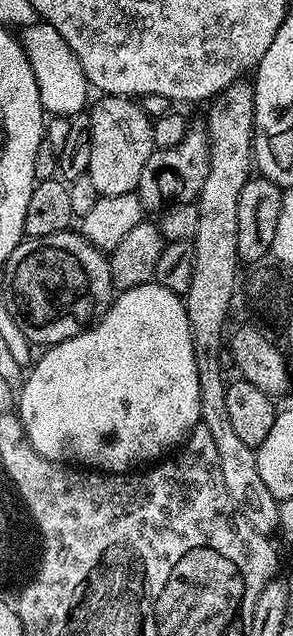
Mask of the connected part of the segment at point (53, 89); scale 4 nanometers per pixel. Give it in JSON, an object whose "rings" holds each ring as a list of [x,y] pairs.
{"rings":[[[37,21],[25,26],[19,32],[18,38],[30,61],[30,69],[34,69],[34,77],[38,81],[40,100],[45,112],[49,116],[65,117],[75,117],[81,114],[90,103],[90,98],[88,99],[90,84],[86,73],[82,73],[82,65],[78,57],[70,49],[70,45],[66,45],[62,33],[58,33],[54,25]]]}

